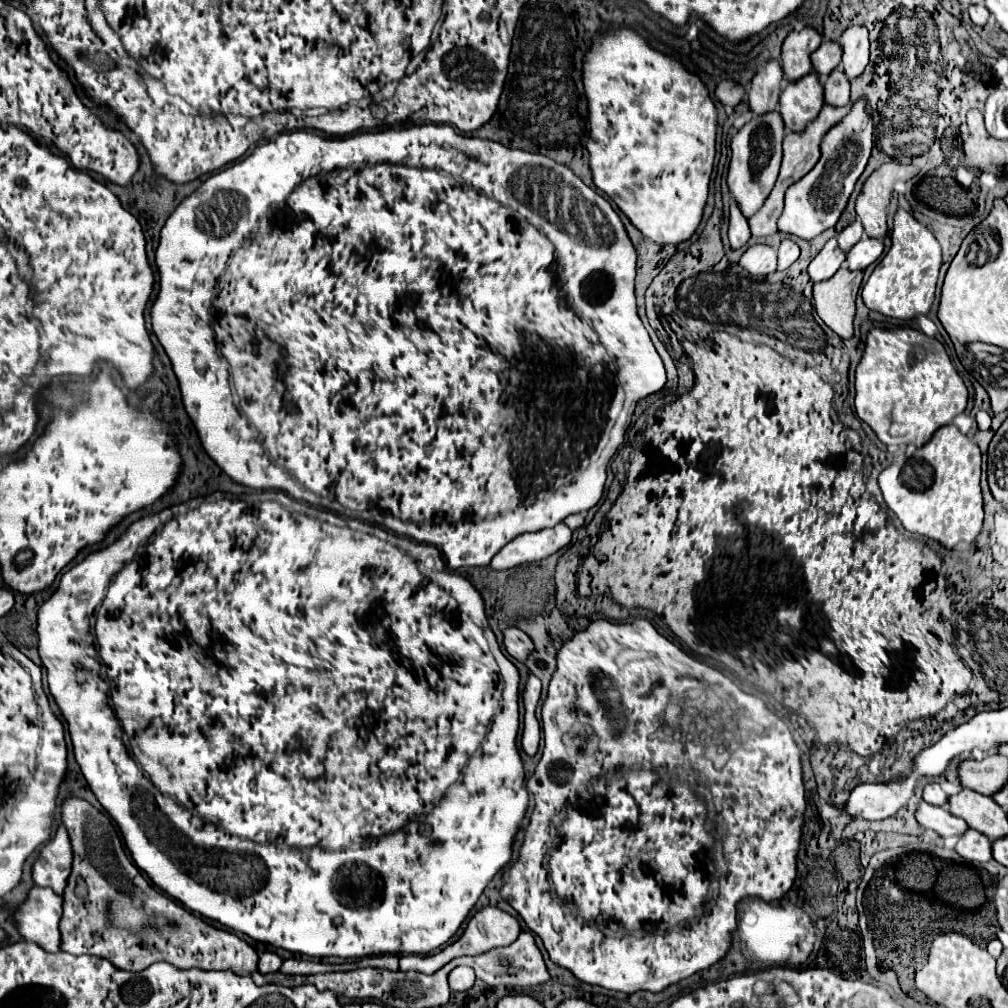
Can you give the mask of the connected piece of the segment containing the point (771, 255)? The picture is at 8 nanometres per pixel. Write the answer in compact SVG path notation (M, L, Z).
M755 244L745 250L739 260L739 266L753 276L771 274L777 270L777 250L767 244Z

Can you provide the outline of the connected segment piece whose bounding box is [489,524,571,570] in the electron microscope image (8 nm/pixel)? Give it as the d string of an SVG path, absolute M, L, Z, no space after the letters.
M557 524L533 534L521 534L517 540L511 540L501 552L497 552L489 566L493 570L507 570L523 562L537 562L565 548L569 542L571 530L565 524Z

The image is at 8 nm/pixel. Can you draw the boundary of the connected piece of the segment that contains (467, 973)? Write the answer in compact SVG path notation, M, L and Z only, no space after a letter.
M457 966L449 974L449 988L453 992L465 992L473 986L473 982L475 982L475 972L469 966Z

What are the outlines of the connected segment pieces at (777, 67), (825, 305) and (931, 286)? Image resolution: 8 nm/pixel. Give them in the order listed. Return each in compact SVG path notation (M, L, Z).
M769 60L753 78L751 90L749 90L749 108L753 116L763 116L765 112L773 112L779 102L781 92L781 64L775 60Z
M841 266L829 280L813 284L817 314L841 338L853 336L855 298L861 280L863 280L863 270L851 272L847 266Z
M899 208L894 216L893 246L887 256L877 264L867 284L863 286L863 302L869 310L881 312L889 318L911 320L919 314L927 314L933 304L935 284L941 268L941 246L933 232L917 222L907 210Z

